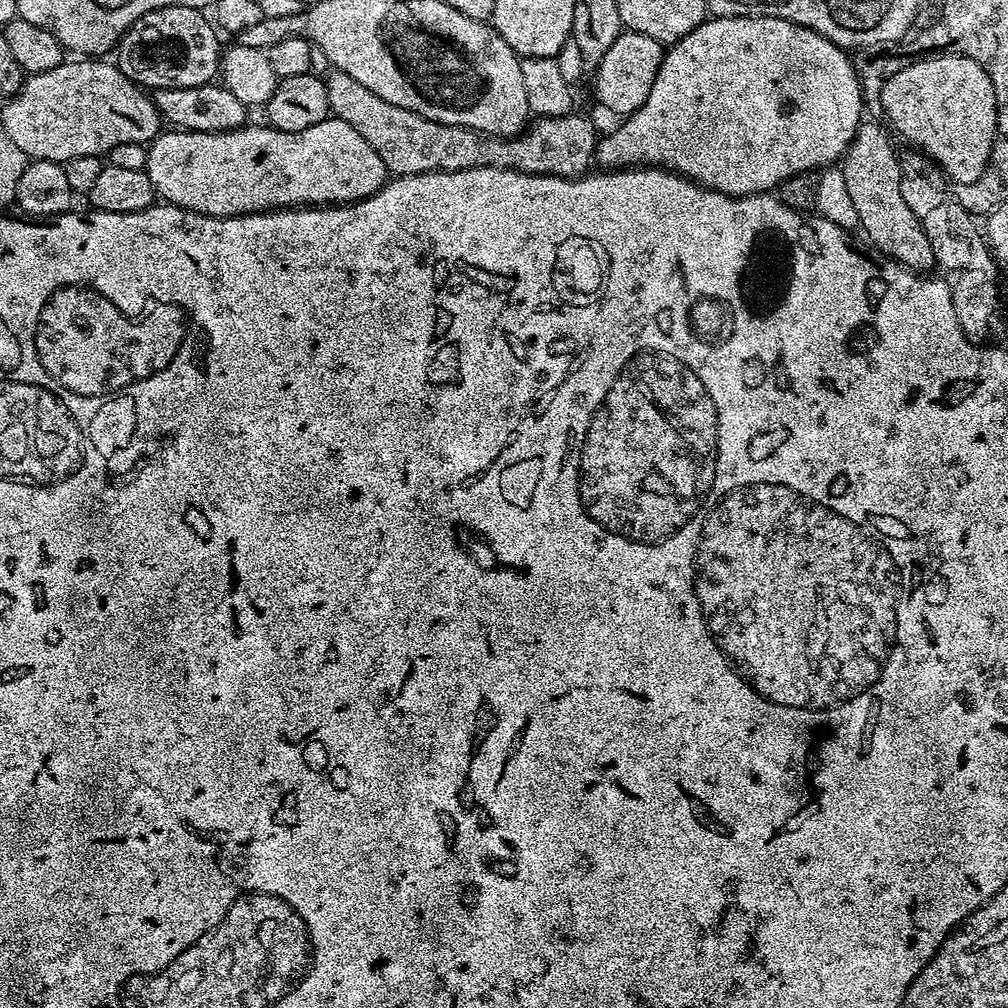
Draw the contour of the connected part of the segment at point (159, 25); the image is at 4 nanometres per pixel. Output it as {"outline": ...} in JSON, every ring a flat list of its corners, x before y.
{"outline":[[166,6,142,14,114,49,116,67,145,90,193,88,213,83,220,70,222,43,213,21,204,16,207,15,201,9,186,6]]}

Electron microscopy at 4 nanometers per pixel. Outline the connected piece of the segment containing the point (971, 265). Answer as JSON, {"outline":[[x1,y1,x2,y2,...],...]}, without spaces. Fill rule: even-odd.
{"outline":[[909,151,899,157,902,198,906,198,923,228,928,229,936,263,941,269,944,267,943,275,952,289,958,326,962,326,966,338,972,343,987,345,1004,332,1004,304,1000,301,1001,269,992,255,992,249,988,247,981,225,980,228,976,225,979,224,977,217,956,200,949,185,924,152]]}

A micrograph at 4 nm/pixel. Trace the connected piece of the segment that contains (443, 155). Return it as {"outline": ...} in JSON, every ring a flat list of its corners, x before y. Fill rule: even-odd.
{"outline":[[333,71,332,77,327,77,328,97,330,98,330,113,335,119,350,122,370,146,382,158,389,173,393,177,417,176,427,172,457,172,471,168,513,168,515,172,529,172,539,176,562,176,565,178,579,178,593,167,598,143,598,131,584,116,573,114,570,116,546,116,537,119,531,125,529,134,521,134,515,138,504,139,501,136,488,136,474,129,466,129,458,125,444,125,442,122,431,121,412,110,402,109,400,106,391,105,385,99,368,90,349,74],[552,140,564,140,564,148]]}

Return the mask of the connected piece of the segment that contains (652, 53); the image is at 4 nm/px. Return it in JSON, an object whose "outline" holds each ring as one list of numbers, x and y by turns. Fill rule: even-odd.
{"outline":[[627,30,621,31,620,36,606,50,606,54,595,65,596,100,604,108,609,108,616,118,627,118,637,112,646,102,650,94,650,86,654,86,654,78,664,61,665,45,659,44,646,34,638,34]]}

